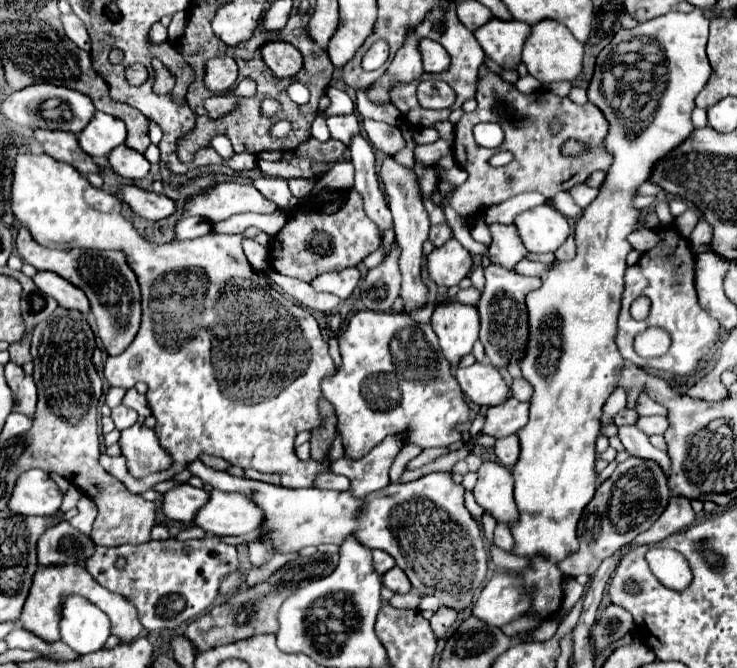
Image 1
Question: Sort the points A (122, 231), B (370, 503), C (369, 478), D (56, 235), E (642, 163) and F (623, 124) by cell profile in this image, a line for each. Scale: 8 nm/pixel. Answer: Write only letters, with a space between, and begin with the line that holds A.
A D
B
C
E F

